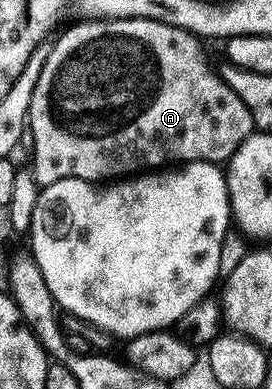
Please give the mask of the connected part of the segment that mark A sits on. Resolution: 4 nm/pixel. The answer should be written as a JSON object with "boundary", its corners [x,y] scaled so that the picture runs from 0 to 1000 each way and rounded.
{"boundary":[[[342,49],[331,54],[301,54],[279,69],[261,69],[217,103],[202,111],[202,123],[169,134],[173,154],[162,162],[162,172],[151,177],[147,195],[136,206],[132,226],[121,229],[118,265],[107,293],[107,357],[129,365],[129,429],[121,427],[121,447],[129,468],[147,483],[195,476],[210,465],[228,460],[316,460],[324,465],[423,465],[441,455],[482,455],[500,445],[537,442],[544,434],[599,434],[618,424],[684,424],[691,419],[783,419],[794,424],[820,424],[846,411],[860,398],[864,386],[890,373],[897,362],[941,334],[938,311],[915,280],[901,270],[901,260],[846,224],[846,219],[824,203],[824,195],[801,183],[790,185],[776,175],[776,162],[761,154],[761,141],[746,134],[750,113],[735,108],[721,93],[702,90],[688,80],[651,75],[636,64],[607,64],[592,54],[563,54],[559,49]]]}

